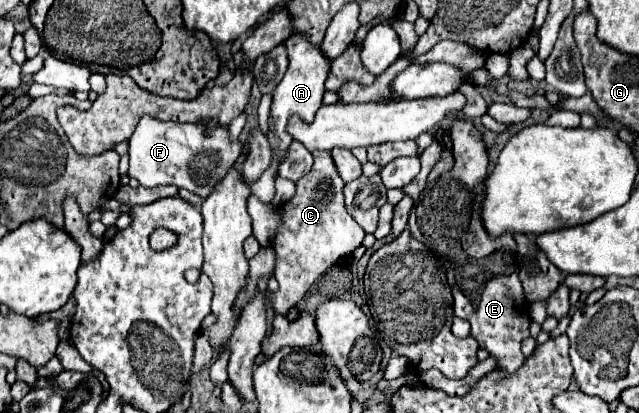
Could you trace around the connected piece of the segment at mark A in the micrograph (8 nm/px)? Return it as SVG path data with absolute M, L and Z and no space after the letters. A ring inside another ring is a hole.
M292 34L286 42L288 48L288 60L290 66L282 78L282 82L276 86L274 94L272 94L272 118L274 118L274 130L268 134L268 142L272 148L278 148L280 158L284 156L284 152L288 150L288 146L292 144L290 134L286 132L286 124L290 120L290 116L300 114L302 120L312 122L316 110L322 106L322 94L324 94L324 80L330 72L330 60L324 56L320 46L314 46L310 40L304 40L304 36L296 36Z

